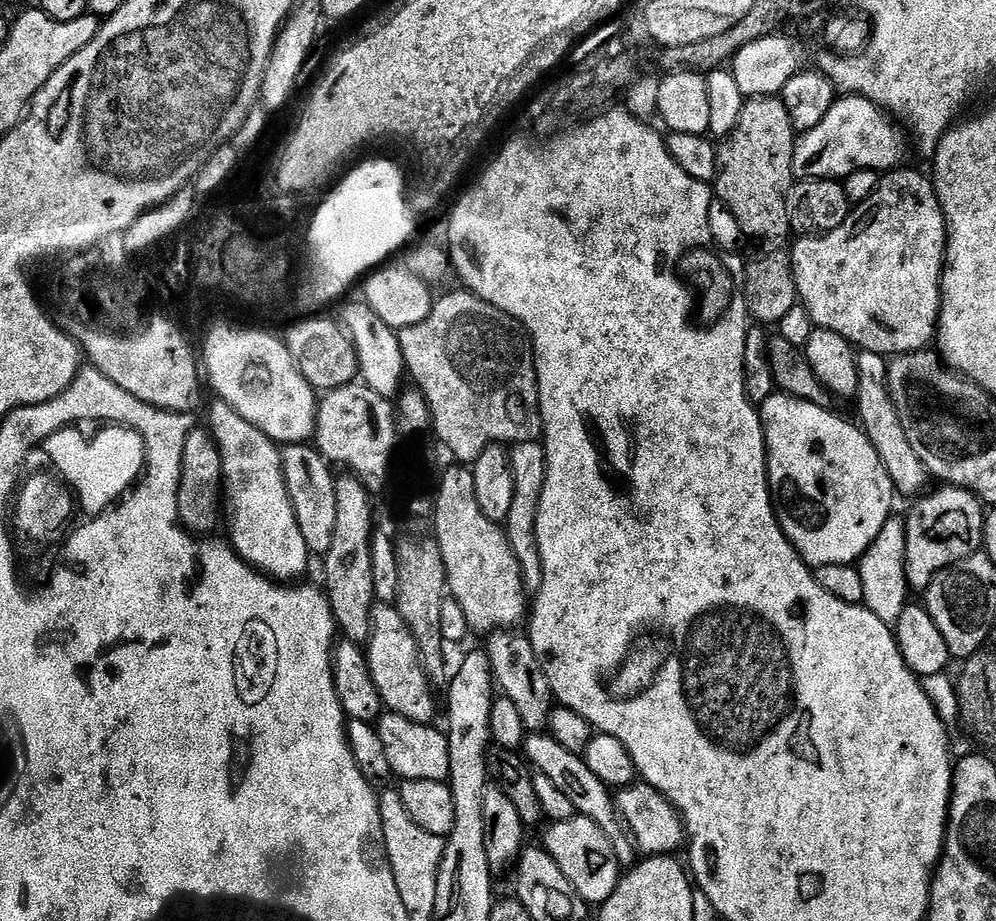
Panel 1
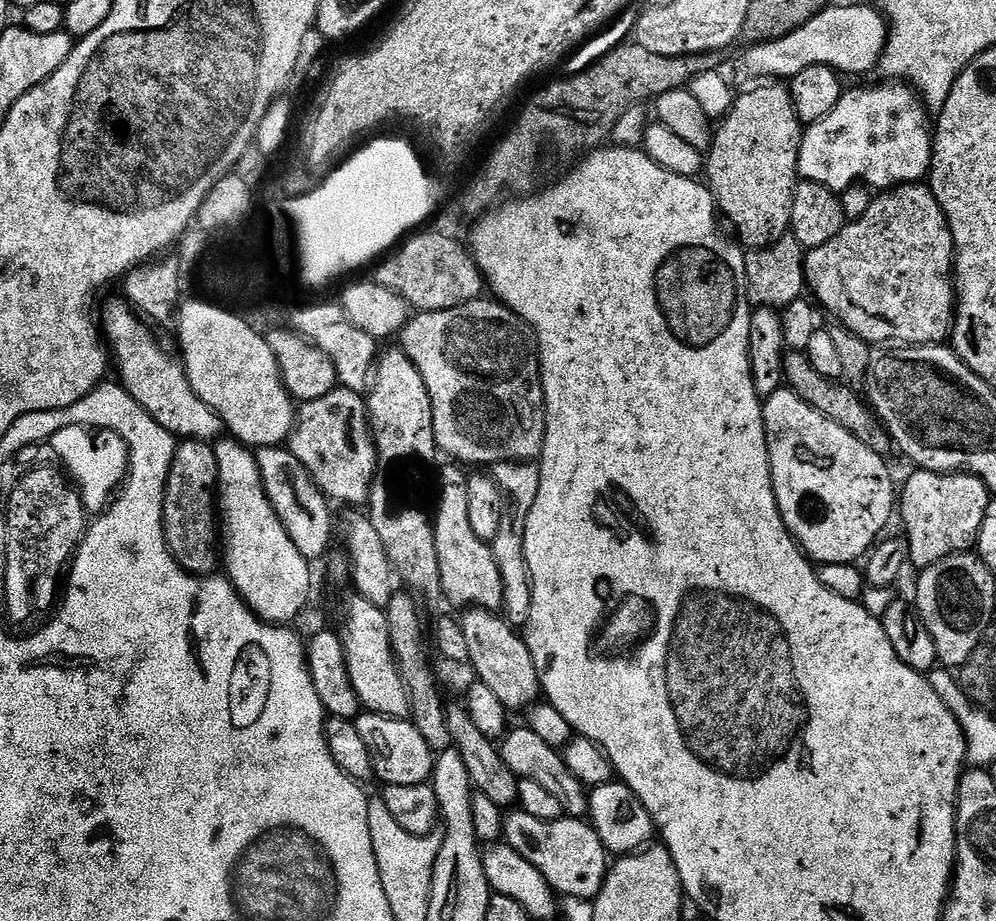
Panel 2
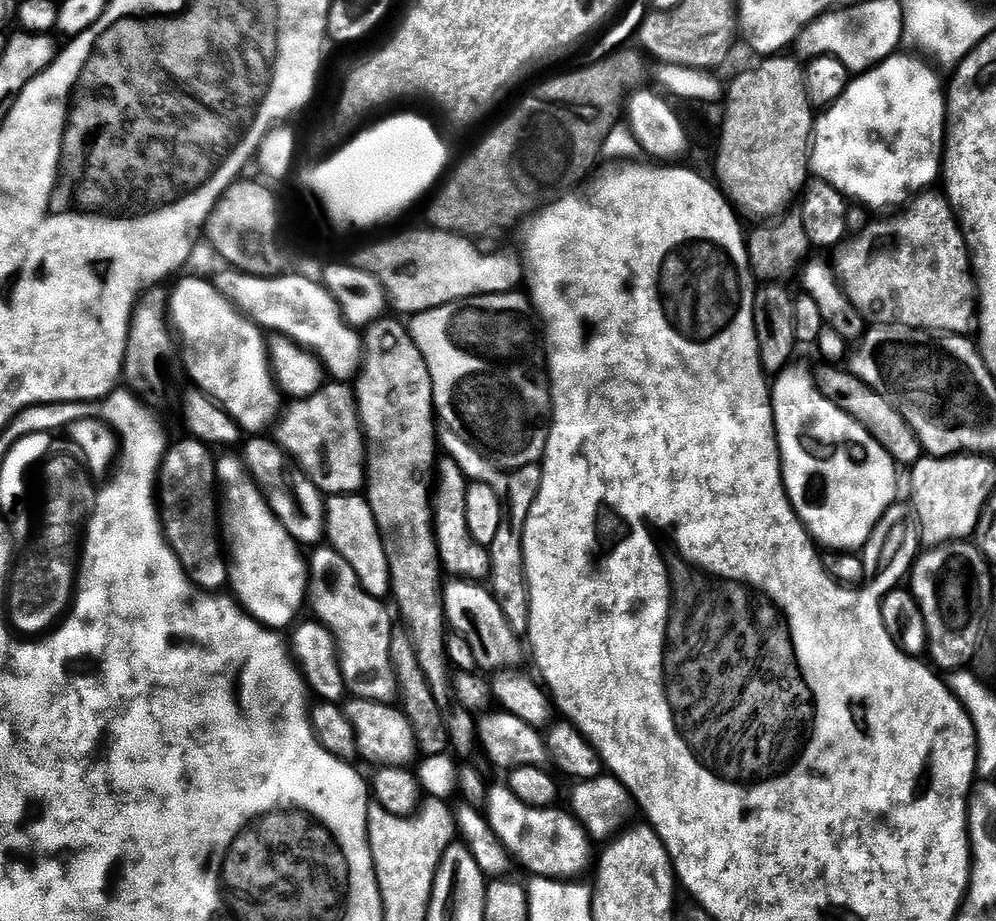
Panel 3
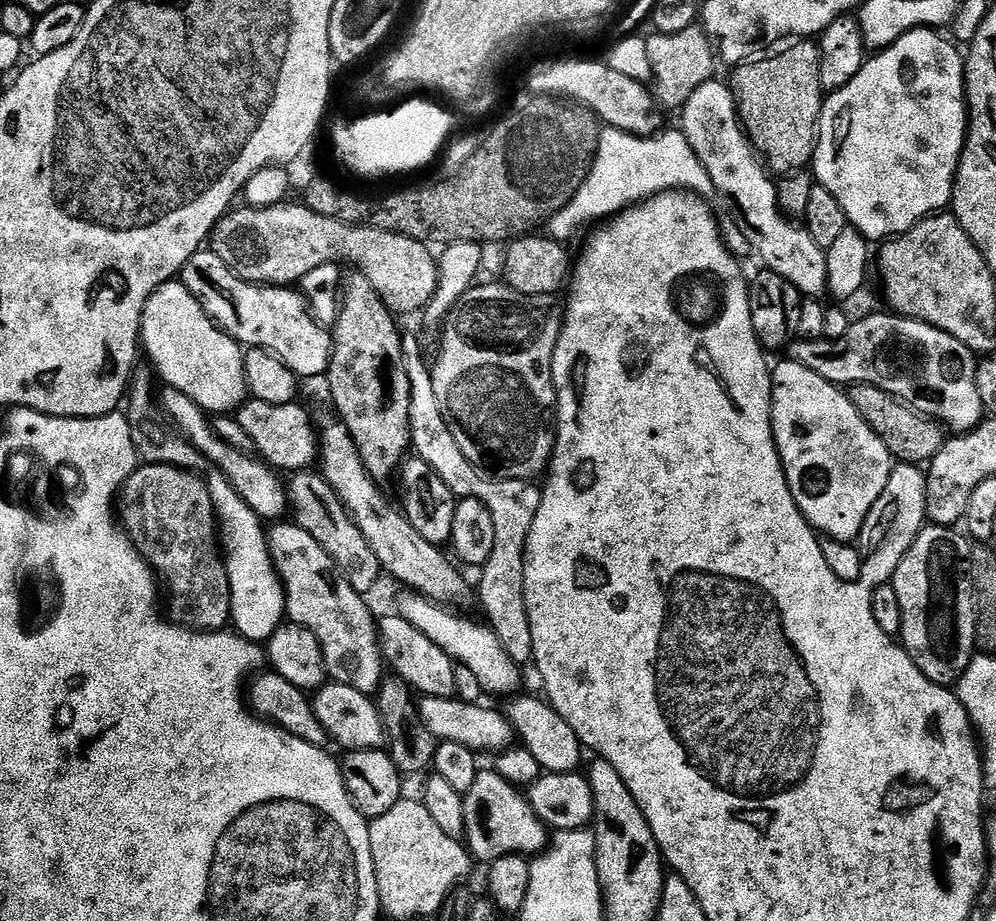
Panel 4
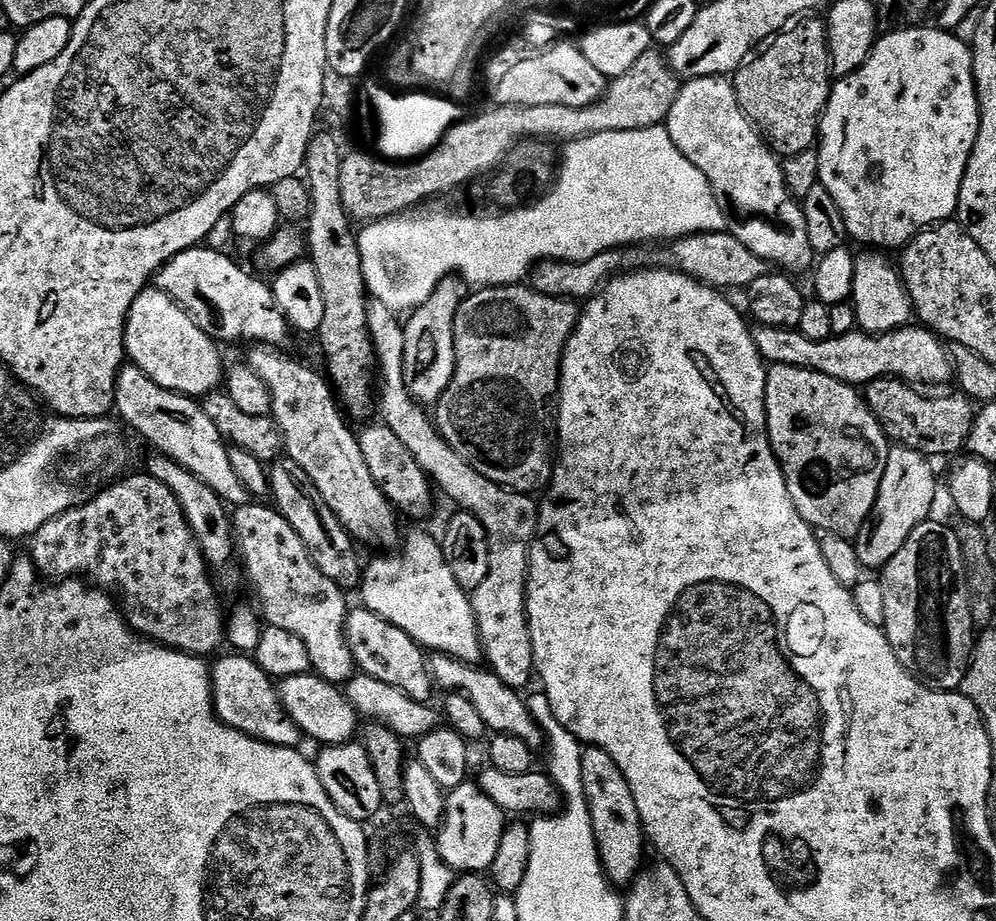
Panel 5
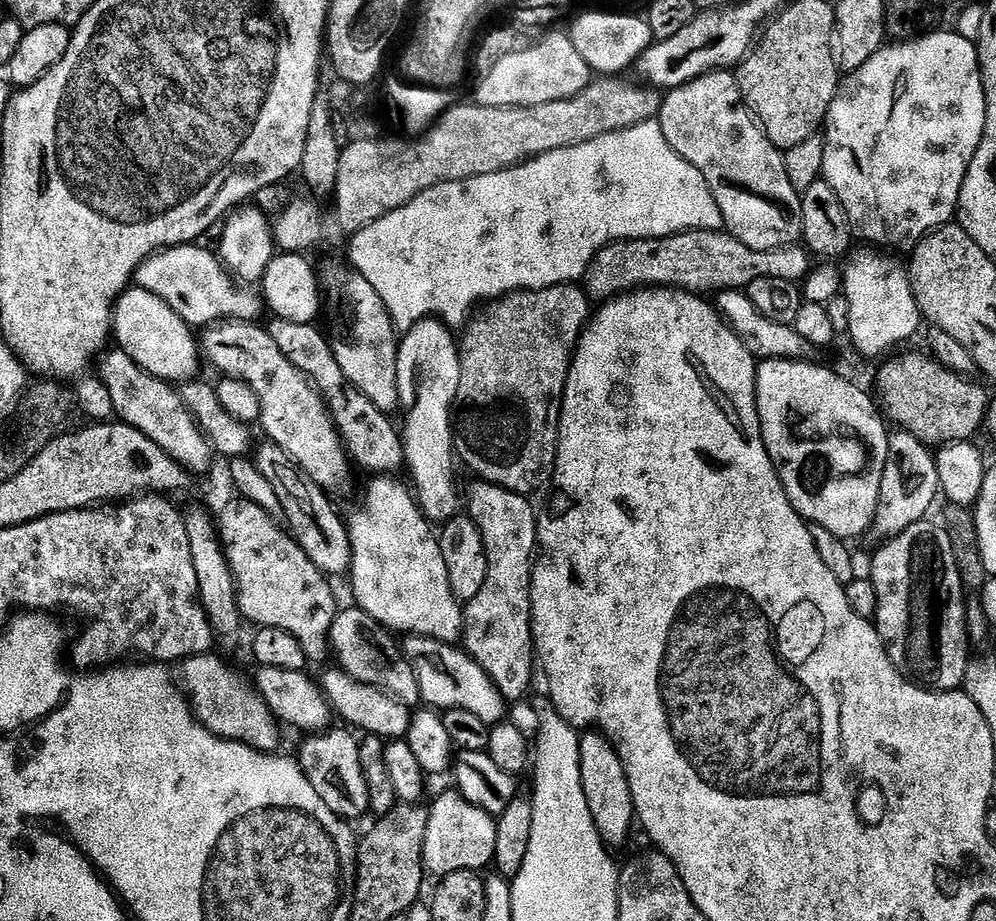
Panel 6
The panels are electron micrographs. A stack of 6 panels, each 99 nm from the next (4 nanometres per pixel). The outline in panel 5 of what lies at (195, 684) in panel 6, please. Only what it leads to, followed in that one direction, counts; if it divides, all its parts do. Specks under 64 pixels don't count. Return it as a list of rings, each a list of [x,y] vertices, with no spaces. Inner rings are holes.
[[[248,654],[224,656],[217,664],[211,665],[212,704],[216,707],[216,717],[226,726],[238,730],[255,740],[261,740],[285,749],[296,748],[302,740],[300,727],[280,701],[277,681],[258,666]]]

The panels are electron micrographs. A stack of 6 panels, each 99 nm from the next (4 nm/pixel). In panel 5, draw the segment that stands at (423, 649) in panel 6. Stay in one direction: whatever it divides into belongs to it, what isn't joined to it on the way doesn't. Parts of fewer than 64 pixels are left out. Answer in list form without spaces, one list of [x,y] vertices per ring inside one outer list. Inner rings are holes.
[[[439,654],[431,657],[430,671],[433,681],[439,687],[441,684],[444,690],[455,690],[468,696],[470,702],[474,702],[474,706],[478,706],[478,714],[482,714],[482,722],[486,722],[486,726],[493,733],[522,738],[522,742],[529,744],[533,750],[545,747],[546,737],[533,718],[525,697],[517,689],[506,686],[506,682],[502,682],[502,678],[498,678],[495,672],[485,670],[480,666],[463,664],[462,661],[456,660],[452,656]]]

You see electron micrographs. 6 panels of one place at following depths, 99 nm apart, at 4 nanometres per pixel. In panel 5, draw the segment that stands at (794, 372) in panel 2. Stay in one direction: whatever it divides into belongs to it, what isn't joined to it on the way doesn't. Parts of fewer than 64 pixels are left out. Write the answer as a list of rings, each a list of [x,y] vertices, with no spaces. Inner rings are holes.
[[[885,378],[870,381],[862,395],[864,403],[893,445],[918,451],[927,458],[963,453],[972,433],[972,424],[976,421],[977,409],[973,401],[959,390],[953,390],[949,396],[927,396],[920,391],[924,390],[907,380]]]

